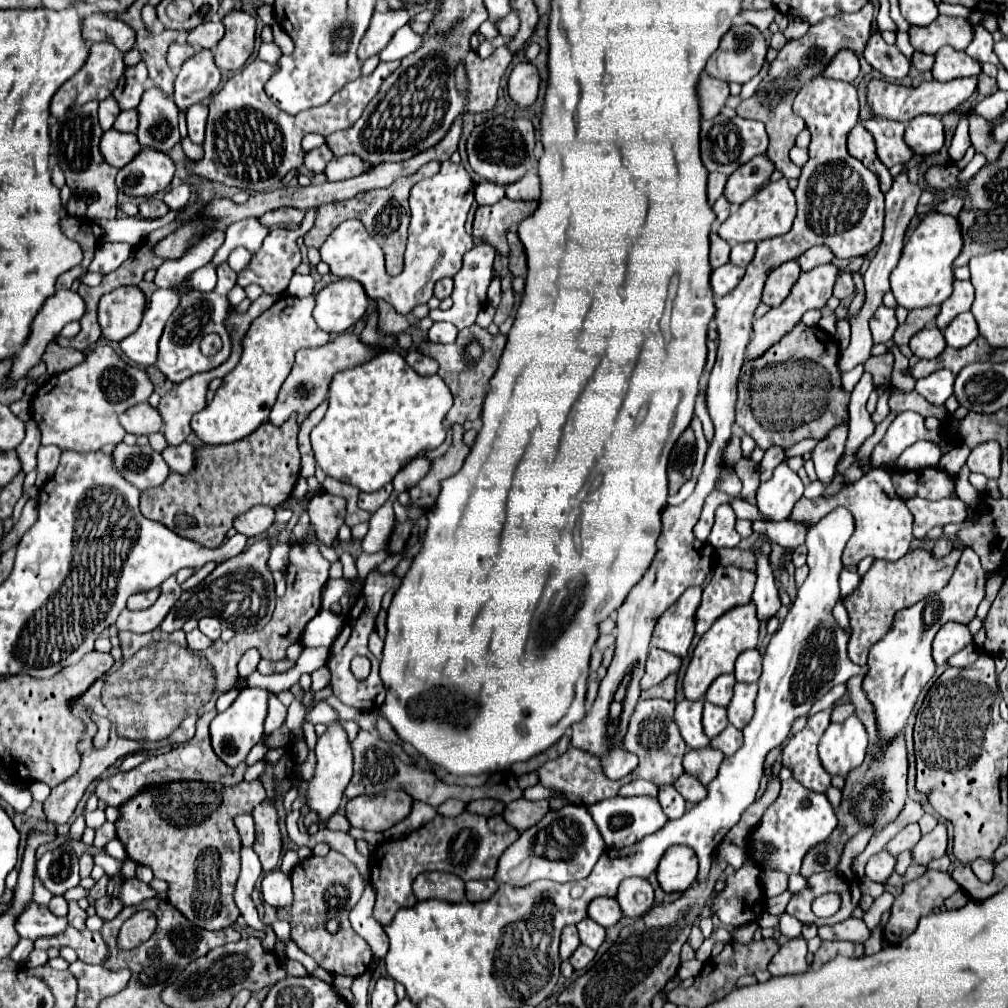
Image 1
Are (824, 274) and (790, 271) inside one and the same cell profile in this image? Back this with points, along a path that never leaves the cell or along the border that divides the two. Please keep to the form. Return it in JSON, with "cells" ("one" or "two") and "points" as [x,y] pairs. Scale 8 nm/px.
{"cells":"two","points":[[772,308],[778,307],[785,301],[802,272]]}

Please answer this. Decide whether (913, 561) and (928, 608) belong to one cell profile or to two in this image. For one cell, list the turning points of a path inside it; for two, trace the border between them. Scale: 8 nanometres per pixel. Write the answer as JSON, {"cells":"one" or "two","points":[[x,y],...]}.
{"cells":"two","points":[[893,626],[895,615],[901,609],[906,609],[946,587],[955,572],[956,566]]}

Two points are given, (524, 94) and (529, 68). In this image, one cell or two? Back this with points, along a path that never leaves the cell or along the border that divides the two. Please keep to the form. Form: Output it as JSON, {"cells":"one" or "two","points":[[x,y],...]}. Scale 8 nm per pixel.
{"cells":"one","points":[[516,83]]}

